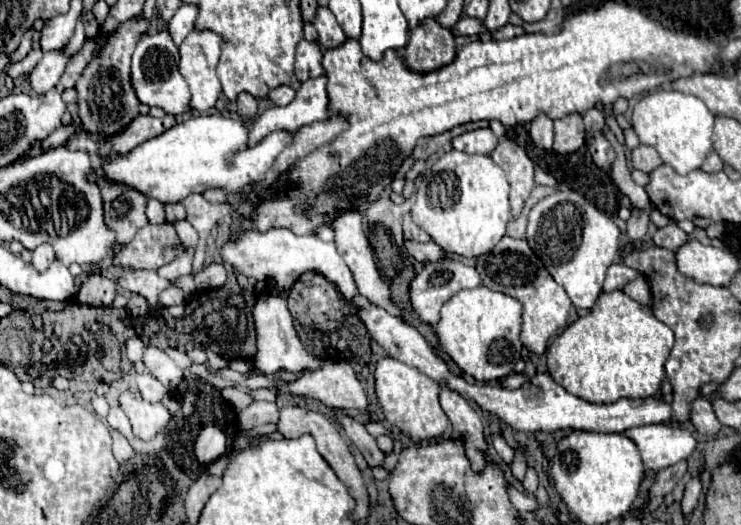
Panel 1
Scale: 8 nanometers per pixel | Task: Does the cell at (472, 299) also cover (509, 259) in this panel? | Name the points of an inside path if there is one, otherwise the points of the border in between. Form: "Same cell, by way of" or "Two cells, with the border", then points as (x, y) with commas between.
Two cells, with the border (482, 283), (487, 288), (495, 292), (507, 294), (507, 296), (512, 296), (521, 303), (522, 328), (520, 339), (524, 350)

